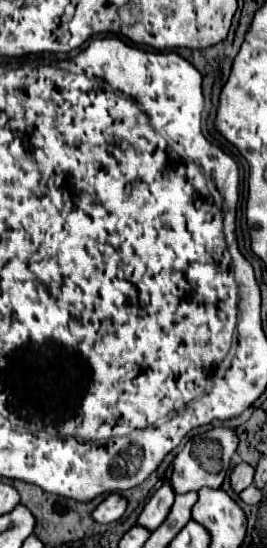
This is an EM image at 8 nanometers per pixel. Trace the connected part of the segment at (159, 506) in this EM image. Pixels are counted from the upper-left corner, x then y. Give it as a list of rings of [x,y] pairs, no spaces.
[[[163,484],[163,486],[151,496],[151,500],[145,504],[143,512],[141,512],[139,518],[137,518],[137,524],[143,526],[143,528],[147,528],[149,532],[155,530],[155,528],[167,518],[173,500],[175,500],[175,492],[171,490],[169,484]]]

